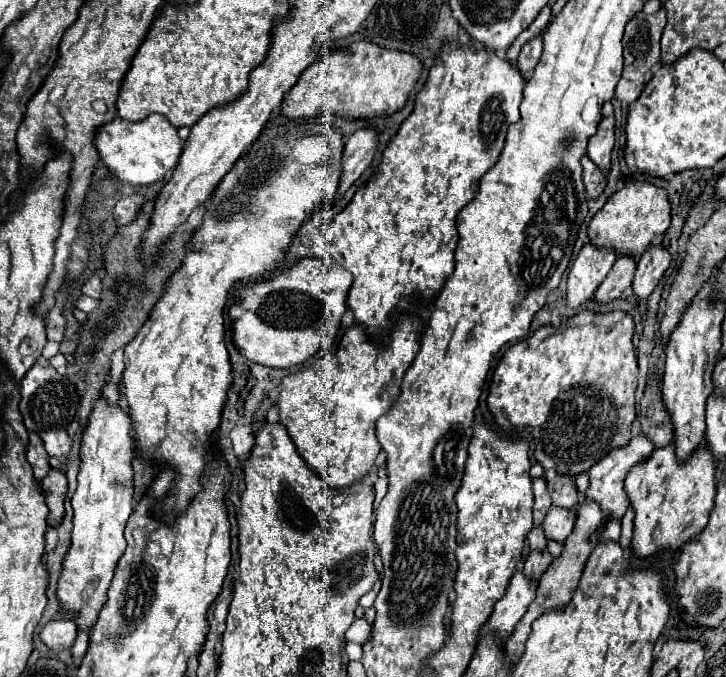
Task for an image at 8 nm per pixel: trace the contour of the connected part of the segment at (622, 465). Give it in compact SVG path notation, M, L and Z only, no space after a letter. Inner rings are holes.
M637 431L637 435L623 447L617 447L617 449L611 449L597 465L593 465L593 469L589 469L589 479L591 479L591 485L589 489L585 491L585 495L591 499L591 501L597 501L601 505L601 509L605 509L605 515L607 519L613 519L613 517L623 517L627 507L629 507L629 497L625 493L625 475L627 471L637 463L641 461L641 457L647 457L651 451L655 449L653 441L643 433L643 431Z

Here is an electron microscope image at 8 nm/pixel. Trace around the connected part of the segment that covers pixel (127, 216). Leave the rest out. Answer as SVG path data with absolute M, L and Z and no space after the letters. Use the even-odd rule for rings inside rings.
M133 195L133 197L121 197L115 205L115 221L117 225L129 225L137 219L137 213L141 209L141 205L145 203L143 195Z

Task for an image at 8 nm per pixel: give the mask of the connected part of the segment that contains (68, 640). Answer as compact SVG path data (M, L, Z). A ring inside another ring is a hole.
M51 621L43 627L41 639L49 649L61 651L69 649L77 637L77 623L75 621Z

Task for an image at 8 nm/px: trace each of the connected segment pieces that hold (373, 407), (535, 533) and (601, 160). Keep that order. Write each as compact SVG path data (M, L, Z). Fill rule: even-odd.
M417 309L411 311L409 317L401 317L401 321L397 321L393 329L393 341L389 343L389 349L377 349L377 345L369 345L369 337L361 333L359 325L353 325L345 331L337 353L329 361L323 361L322 357L307 369L281 379L279 395L275 401L275 405L279 407L279 421L287 429L303 461L311 469L315 469L315 473L325 481L327 487L349 487L361 481L373 467L381 451L375 437L375 423L381 415L391 411L397 397L401 395L403 377L419 351L419 335L423 331L423 321L425 319Z
M535 525L529 535L527 535L527 541L529 541L529 547L531 549L545 549L545 533L543 533L543 527L541 525Z
M605 117L599 125L599 131L589 139L589 147L587 147L587 155L591 157L591 161L609 171L609 161L611 161L611 151L613 151L613 143L615 143L615 117Z

